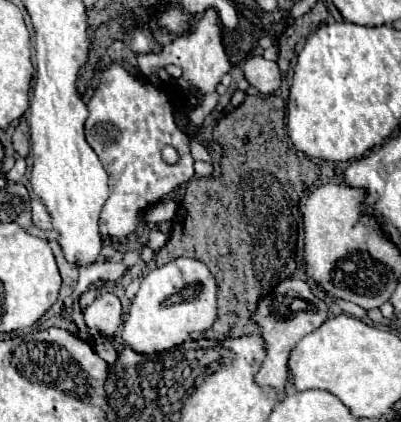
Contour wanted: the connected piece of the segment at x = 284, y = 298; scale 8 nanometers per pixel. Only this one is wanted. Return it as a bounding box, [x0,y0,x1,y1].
[251,279,327,395]

